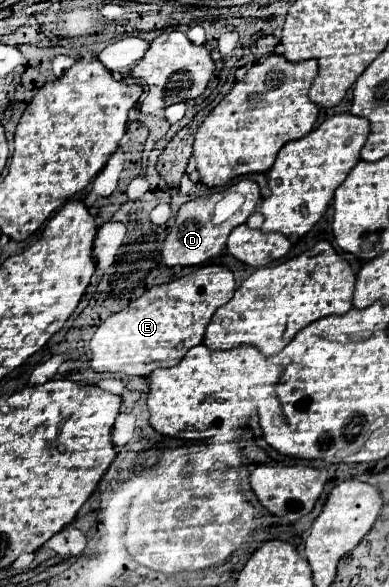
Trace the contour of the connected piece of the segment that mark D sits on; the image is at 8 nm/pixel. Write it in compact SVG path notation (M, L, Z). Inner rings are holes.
M242 179L240 183L236 183L234 187L230 187L230 191L238 191L246 197L244 205L240 211L236 211L228 221L224 221L222 225L212 225L212 213L214 213L214 205L220 201L222 193L212 193L208 197L198 197L198 199L192 199L188 203L184 203L178 211L178 217L174 221L174 227L170 229L168 237L164 239L164 249L162 249L162 259L168 267L174 267L174 265L182 265L182 267L196 267L196 265L202 265L204 261L220 255L226 247L226 239L230 235L230 231L236 227L236 225L242 225L246 223L246 219L256 211L256 207L260 205L262 197L260 197L260 189L254 181L250 179Z

